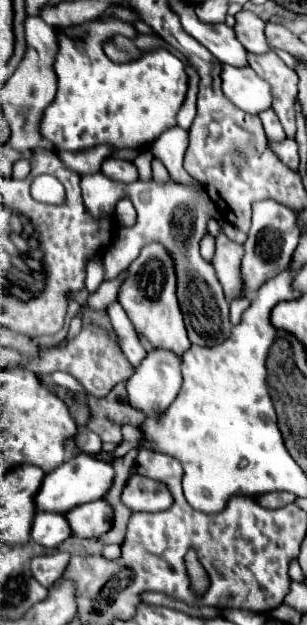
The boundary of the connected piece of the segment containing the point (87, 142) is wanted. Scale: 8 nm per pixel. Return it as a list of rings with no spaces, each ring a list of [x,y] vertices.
[[[92,20],[82,26],[70,26],[58,32],[60,52],[56,56],[56,76],[58,76],[58,94],[56,100],[46,108],[40,130],[42,134],[58,144],[56,152],[62,150],[86,150],[98,144],[112,144],[116,148],[148,148],[164,130],[176,126],[176,114],[186,96],[186,72],[184,64],[170,52],[158,48],[144,52],[138,60],[116,64],[102,52],[104,38],[120,34],[125,37],[136,37],[138,33],[128,22],[122,20]]]

